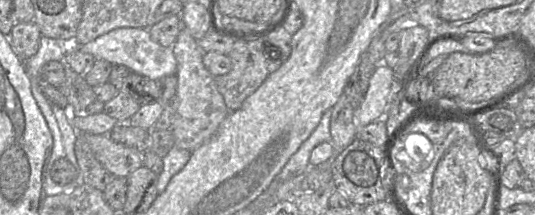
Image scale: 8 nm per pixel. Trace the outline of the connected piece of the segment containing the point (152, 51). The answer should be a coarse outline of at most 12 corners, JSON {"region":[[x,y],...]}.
{"region":[[117,28],[82,52],[153,80],[174,75],[172,47],[148,29]]}

